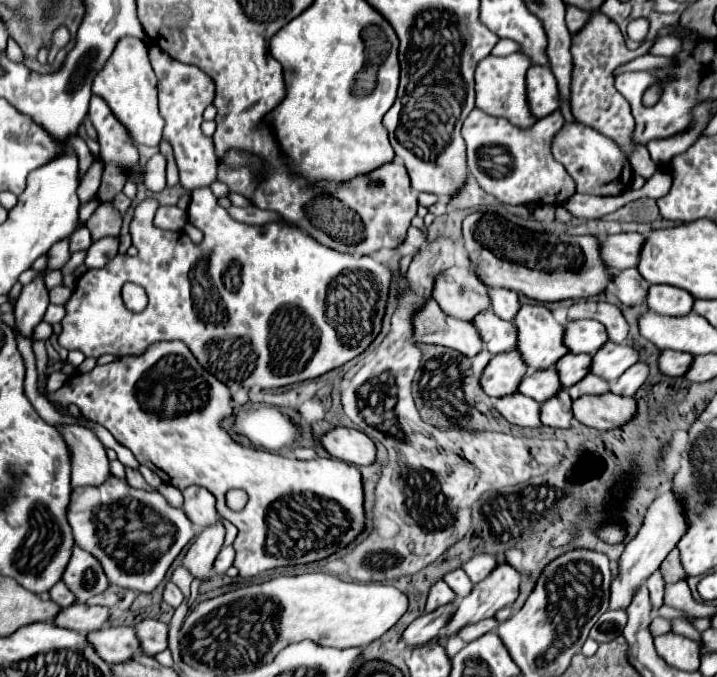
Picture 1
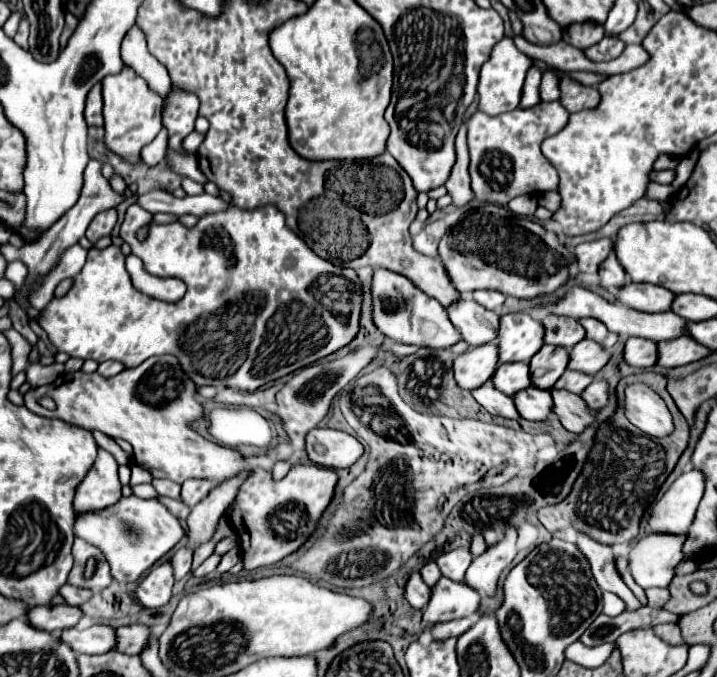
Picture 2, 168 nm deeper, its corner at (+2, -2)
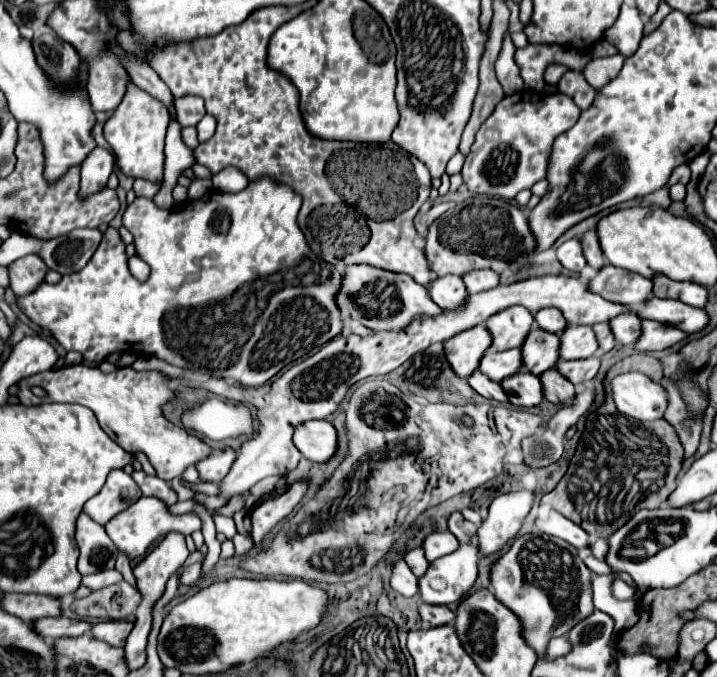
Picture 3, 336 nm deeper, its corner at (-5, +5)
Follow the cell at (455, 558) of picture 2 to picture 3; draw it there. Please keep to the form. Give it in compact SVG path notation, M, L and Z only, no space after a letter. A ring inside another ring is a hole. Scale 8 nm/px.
M434 532L424 540L424 552L428 556L428 562L434 562L446 554L456 552L458 546L460 542L452 532Z

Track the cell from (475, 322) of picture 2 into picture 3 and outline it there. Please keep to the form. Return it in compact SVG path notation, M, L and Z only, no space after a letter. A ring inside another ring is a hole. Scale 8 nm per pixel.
M444 276L430 284L428 288L432 292L432 300L440 304L440 308L446 310L460 310L466 304L468 290L460 276Z

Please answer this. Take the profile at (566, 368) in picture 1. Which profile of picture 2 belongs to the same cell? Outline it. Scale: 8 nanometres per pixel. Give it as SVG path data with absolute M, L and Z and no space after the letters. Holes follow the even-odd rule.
M543 345L541 351L537 351L537 355L533 355L529 363L533 387L551 389L565 371L567 363L569 363L569 351L565 347Z

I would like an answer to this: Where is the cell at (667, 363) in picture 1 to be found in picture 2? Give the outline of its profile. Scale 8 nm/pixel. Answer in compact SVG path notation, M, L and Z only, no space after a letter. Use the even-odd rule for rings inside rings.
M627 337L625 349L623 349L623 359L633 367L649 369L657 361L657 345L651 339Z

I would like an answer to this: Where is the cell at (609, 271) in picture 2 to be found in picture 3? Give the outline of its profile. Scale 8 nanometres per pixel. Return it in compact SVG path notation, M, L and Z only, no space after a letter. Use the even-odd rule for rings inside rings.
M588 230L584 236L582 236L582 244L584 244L584 258L586 262L594 268L594 270L600 270L604 266L608 266L608 260L600 248L600 242L598 242L598 236L596 232Z

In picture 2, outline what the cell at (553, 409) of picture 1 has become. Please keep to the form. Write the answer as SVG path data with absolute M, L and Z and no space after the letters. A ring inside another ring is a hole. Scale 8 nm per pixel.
M527 387L525 391L519 391L517 395L513 395L513 401L517 403L517 413L529 421L545 421L553 407L551 393L537 387Z

